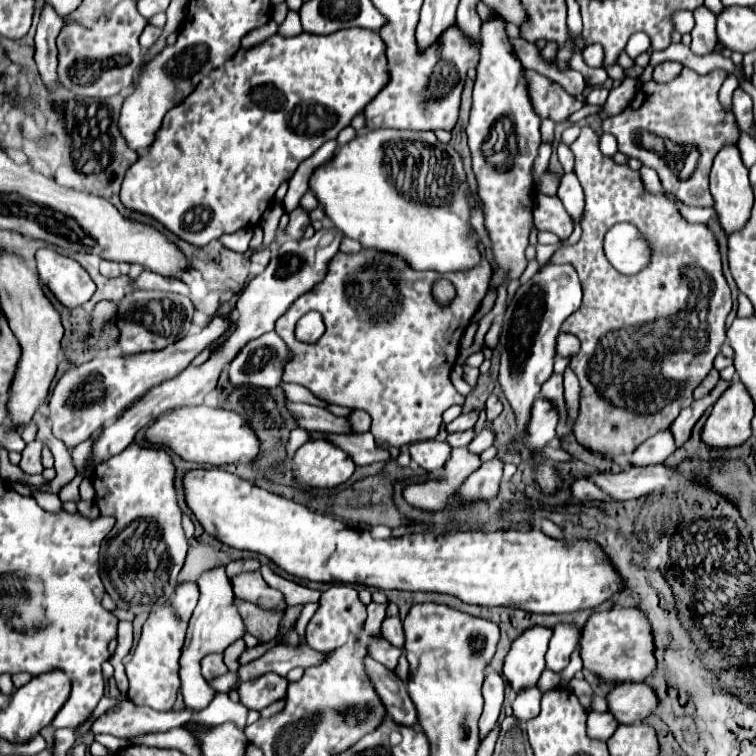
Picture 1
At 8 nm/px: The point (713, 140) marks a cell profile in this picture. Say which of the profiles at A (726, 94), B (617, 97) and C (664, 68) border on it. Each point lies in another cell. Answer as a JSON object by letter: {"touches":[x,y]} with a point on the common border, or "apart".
{"A":{"touches":[718,94]},"B":{"touches":[627,103]},"C":{"touches":[667,81]}}

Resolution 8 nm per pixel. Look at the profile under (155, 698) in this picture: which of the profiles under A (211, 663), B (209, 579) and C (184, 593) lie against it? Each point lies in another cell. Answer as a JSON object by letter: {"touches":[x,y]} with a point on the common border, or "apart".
{"A":"apart","B":{"touches":[180,656]},"C":{"touches":[176,616]}}

